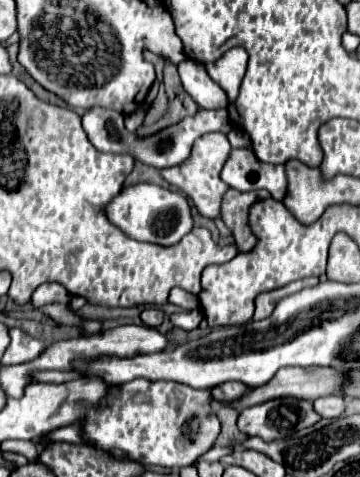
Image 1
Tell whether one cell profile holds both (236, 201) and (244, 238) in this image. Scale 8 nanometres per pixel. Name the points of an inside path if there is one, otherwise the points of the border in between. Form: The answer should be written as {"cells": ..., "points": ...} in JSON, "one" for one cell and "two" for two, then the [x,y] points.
{"cells":"one","points":[[238,220]]}

